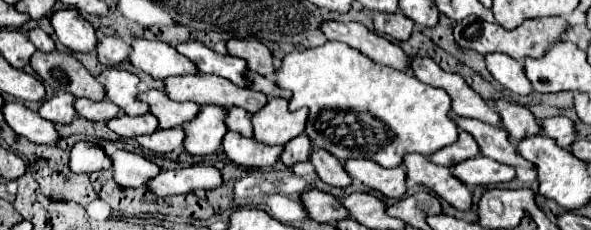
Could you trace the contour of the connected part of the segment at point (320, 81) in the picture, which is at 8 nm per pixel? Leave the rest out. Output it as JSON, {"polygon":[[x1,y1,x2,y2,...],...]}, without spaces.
{"polygon":[[327,41,315,49,289,53,279,69,277,85,293,91,289,109,309,107,305,135,317,149,333,153,339,161,371,159,383,167,399,167,407,153,429,157,459,137,449,117,451,97,443,89,421,83,413,73,373,63,345,43]]}

